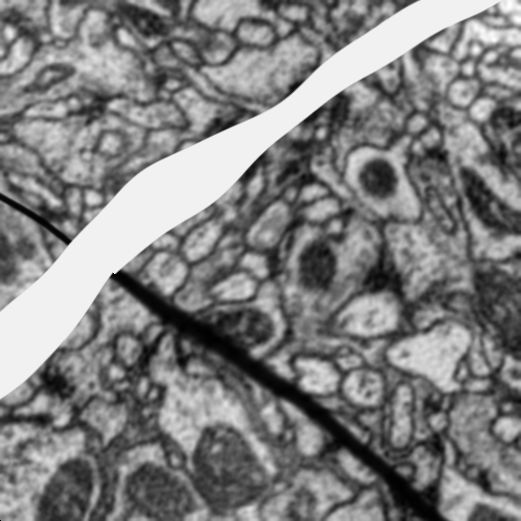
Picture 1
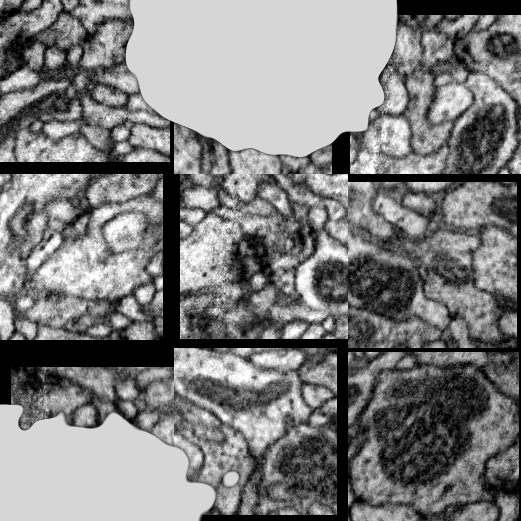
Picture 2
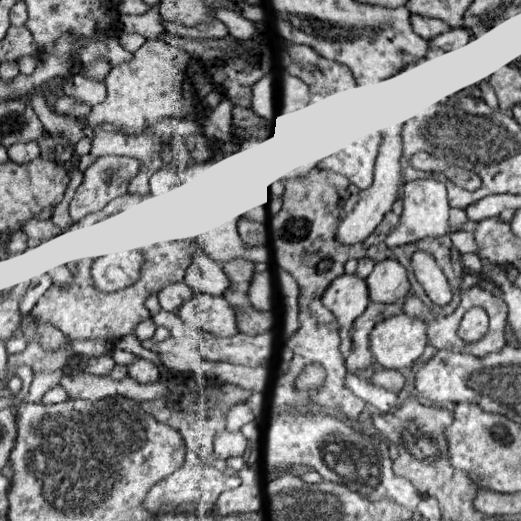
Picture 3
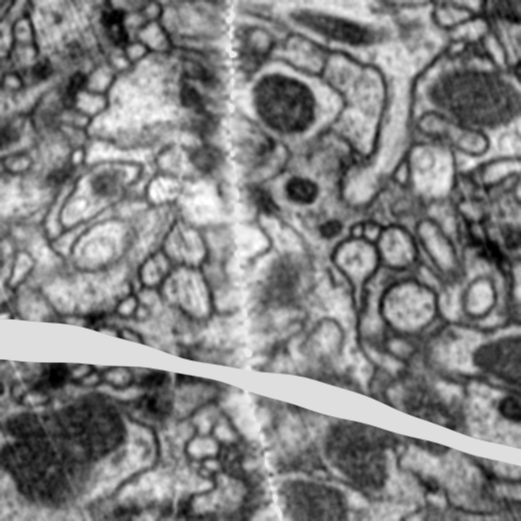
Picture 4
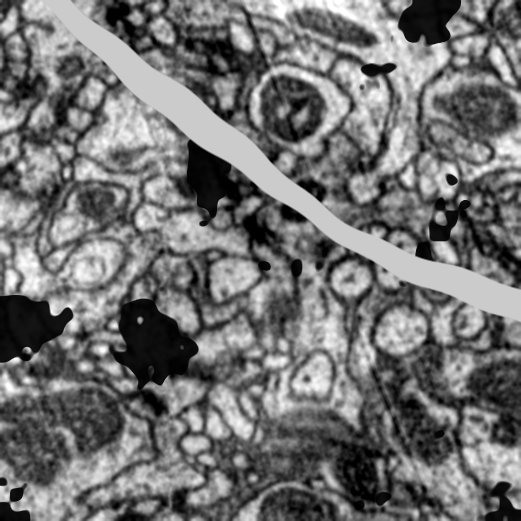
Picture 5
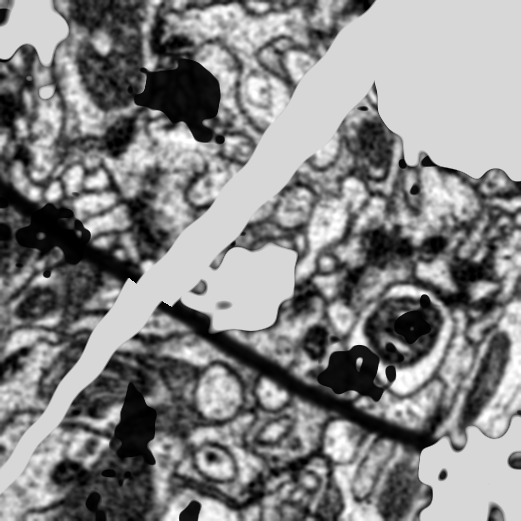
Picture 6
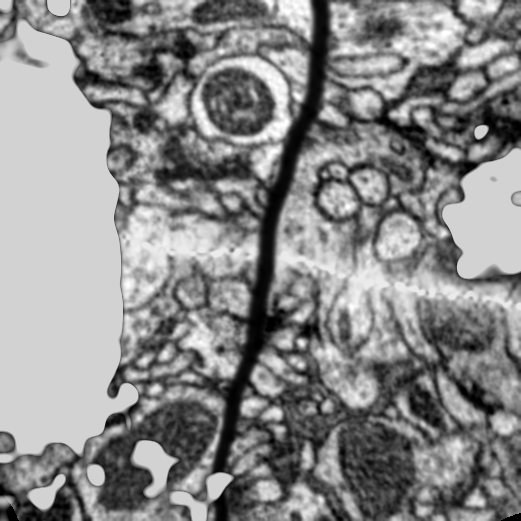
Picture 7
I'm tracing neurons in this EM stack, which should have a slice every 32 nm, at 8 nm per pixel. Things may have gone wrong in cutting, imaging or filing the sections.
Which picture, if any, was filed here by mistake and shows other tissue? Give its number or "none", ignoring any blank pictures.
none

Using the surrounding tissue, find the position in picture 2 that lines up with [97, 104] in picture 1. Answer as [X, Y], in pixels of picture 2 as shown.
[79, 209]

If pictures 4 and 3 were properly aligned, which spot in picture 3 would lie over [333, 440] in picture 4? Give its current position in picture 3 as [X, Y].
[328, 445]

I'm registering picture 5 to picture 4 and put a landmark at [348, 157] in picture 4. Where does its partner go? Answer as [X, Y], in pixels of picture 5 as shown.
[353, 159]

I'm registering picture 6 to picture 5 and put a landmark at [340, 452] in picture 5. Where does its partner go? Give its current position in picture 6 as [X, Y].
[72, 287]

